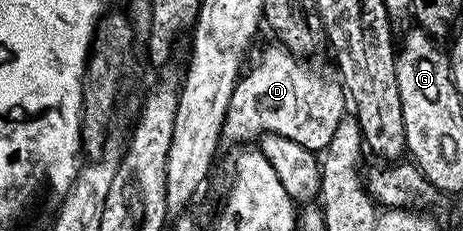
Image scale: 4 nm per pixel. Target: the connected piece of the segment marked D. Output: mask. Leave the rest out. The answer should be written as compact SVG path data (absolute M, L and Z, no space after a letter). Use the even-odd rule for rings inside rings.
M276 42L271 45L265 48L256 66L239 77L236 87L233 88L228 113L225 114L221 128L220 144L223 147L250 144L267 134L287 137L313 152L325 151L336 132L336 127L348 110L348 98L341 81L335 75L332 77L318 68L314 69L304 61L307 59L298 57L289 48Z

